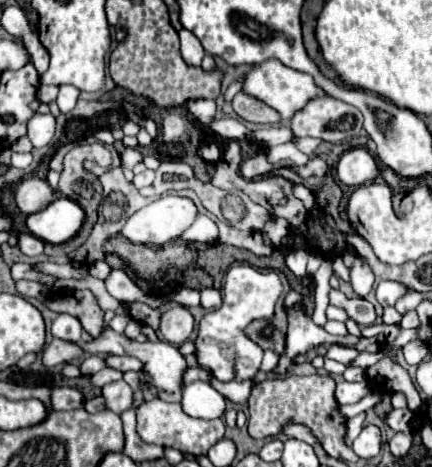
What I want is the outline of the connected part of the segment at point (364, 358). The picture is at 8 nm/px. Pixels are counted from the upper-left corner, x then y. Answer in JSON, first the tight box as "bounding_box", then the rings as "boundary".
{"bounding_box":[351,351,386,369],"boundary":[[[382,351],[376,353],[360,352],[359,356],[352,362],[351,366],[367,369],[386,356]]]}

